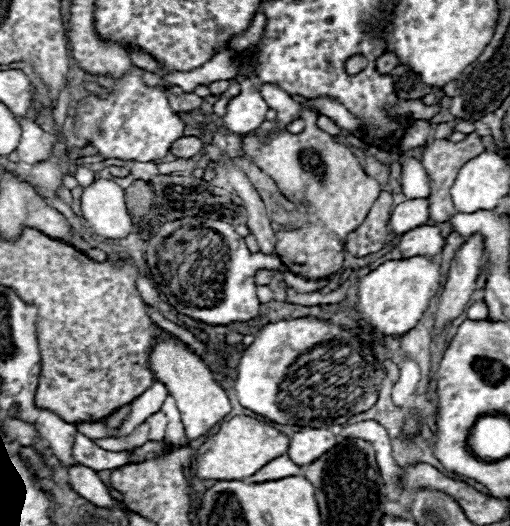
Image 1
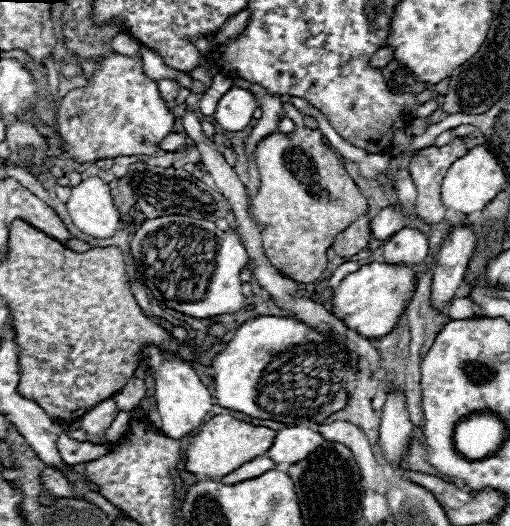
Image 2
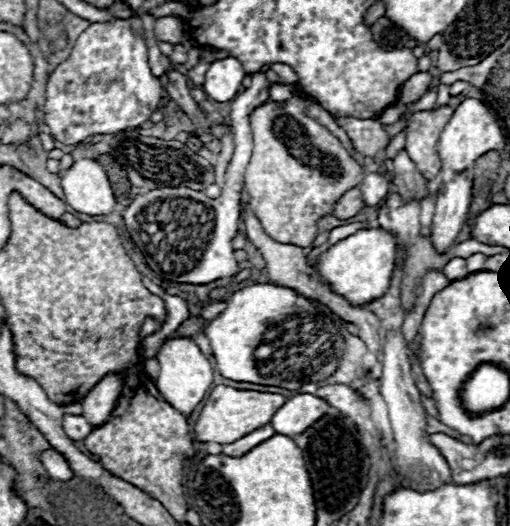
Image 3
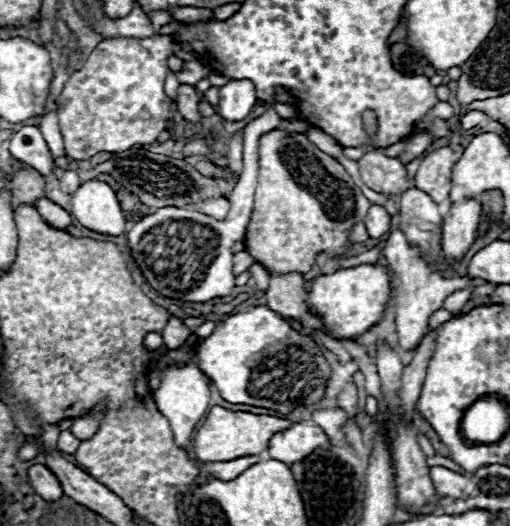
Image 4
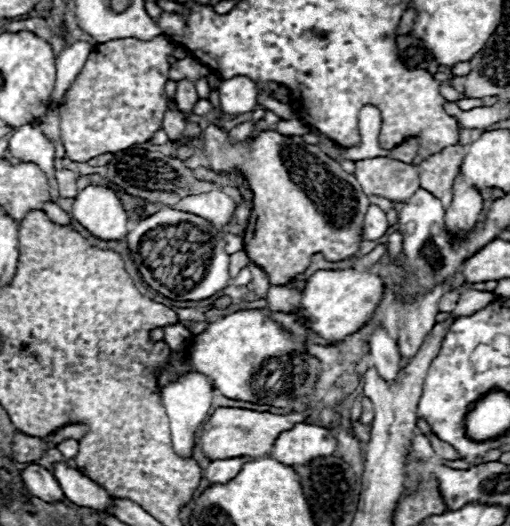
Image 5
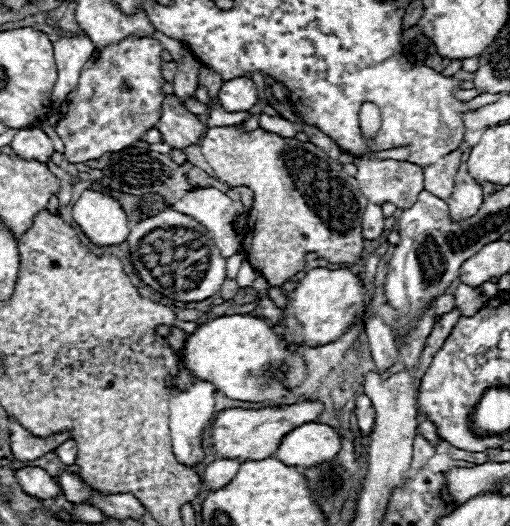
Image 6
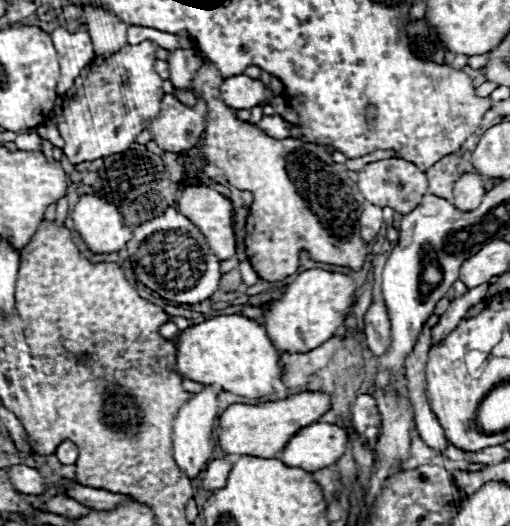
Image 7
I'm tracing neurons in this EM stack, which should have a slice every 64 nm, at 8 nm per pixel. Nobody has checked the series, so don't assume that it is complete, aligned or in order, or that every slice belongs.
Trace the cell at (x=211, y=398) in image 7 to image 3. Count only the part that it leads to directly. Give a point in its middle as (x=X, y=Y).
(x=186, y=375)

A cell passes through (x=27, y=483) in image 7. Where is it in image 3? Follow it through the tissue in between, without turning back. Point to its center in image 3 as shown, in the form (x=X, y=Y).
(x=58, y=468)

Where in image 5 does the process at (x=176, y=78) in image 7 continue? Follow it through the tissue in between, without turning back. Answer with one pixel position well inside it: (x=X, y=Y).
(x=187, y=97)

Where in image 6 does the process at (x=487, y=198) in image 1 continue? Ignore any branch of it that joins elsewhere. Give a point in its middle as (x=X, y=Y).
(x=504, y=152)

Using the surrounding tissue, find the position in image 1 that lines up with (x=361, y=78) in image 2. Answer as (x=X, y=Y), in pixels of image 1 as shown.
(x=372, y=78)

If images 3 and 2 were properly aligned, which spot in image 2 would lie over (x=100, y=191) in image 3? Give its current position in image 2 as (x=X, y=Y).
(x=107, y=216)

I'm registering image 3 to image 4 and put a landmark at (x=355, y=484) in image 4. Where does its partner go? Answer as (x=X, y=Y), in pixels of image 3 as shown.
(x=363, y=454)

